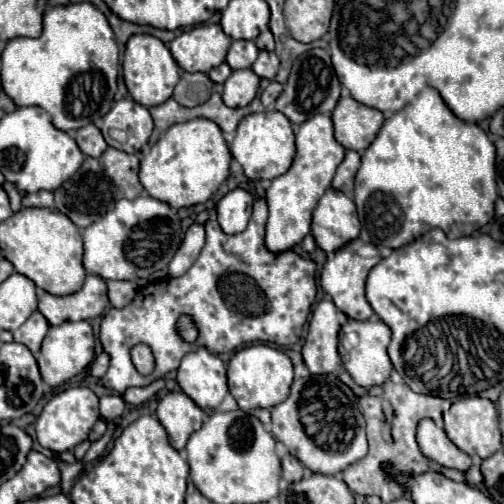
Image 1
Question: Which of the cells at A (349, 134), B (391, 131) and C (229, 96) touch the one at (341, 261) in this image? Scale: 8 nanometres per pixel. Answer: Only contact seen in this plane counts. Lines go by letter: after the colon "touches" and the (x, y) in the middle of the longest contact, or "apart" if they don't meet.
A: apart
B: touches (375, 244)
C: apart

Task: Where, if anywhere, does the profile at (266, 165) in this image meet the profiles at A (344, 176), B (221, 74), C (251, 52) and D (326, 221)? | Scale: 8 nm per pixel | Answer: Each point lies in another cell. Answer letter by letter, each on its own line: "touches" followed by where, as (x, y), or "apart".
A: apart
B: apart
C: apart
D: apart

